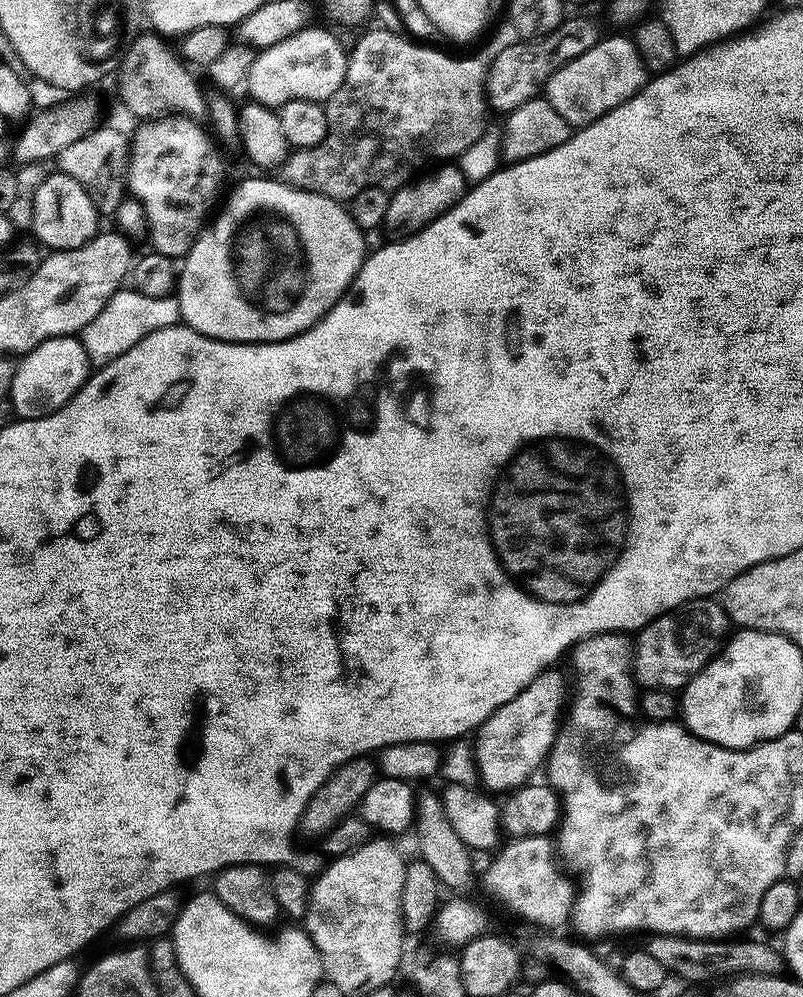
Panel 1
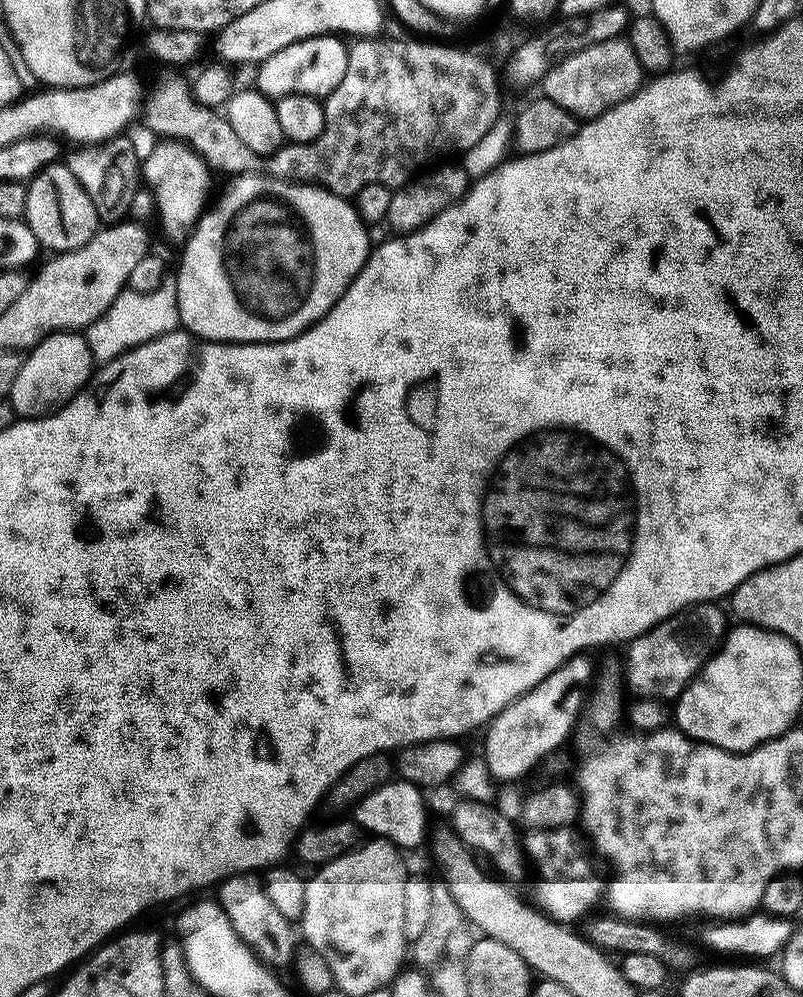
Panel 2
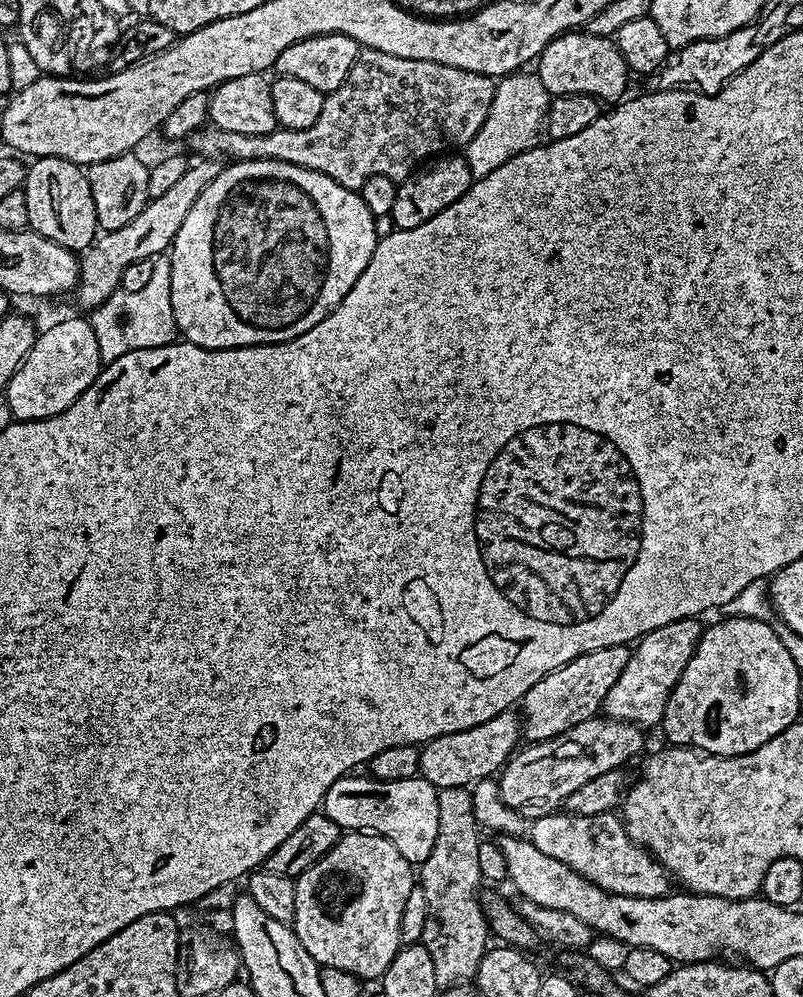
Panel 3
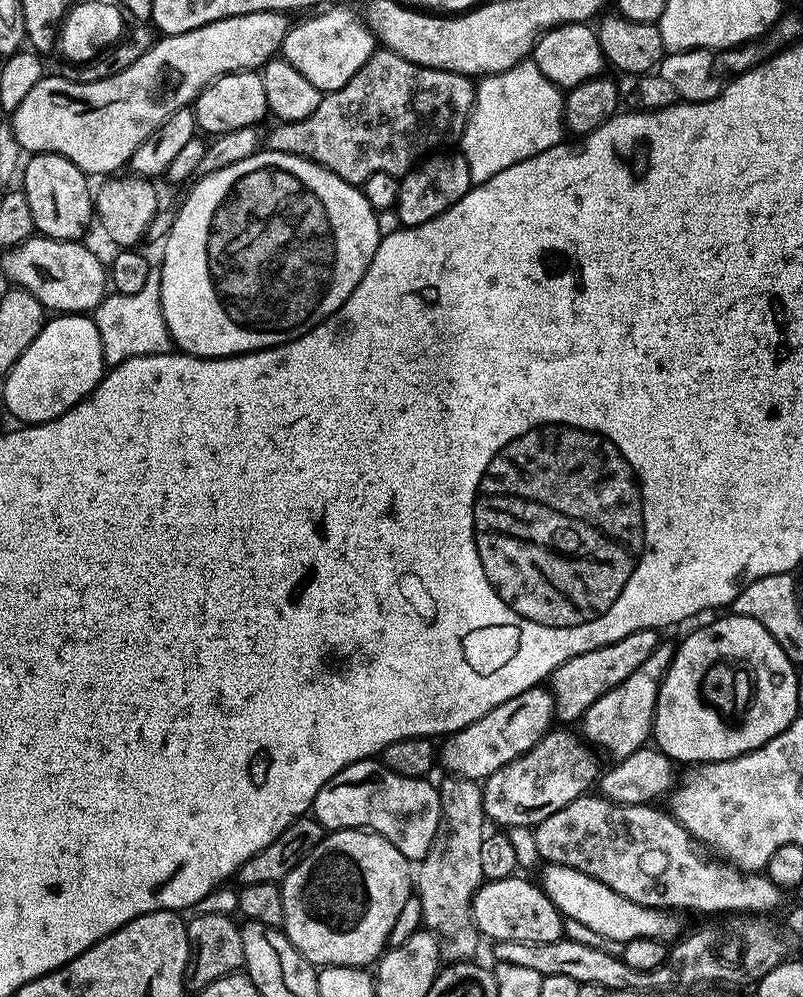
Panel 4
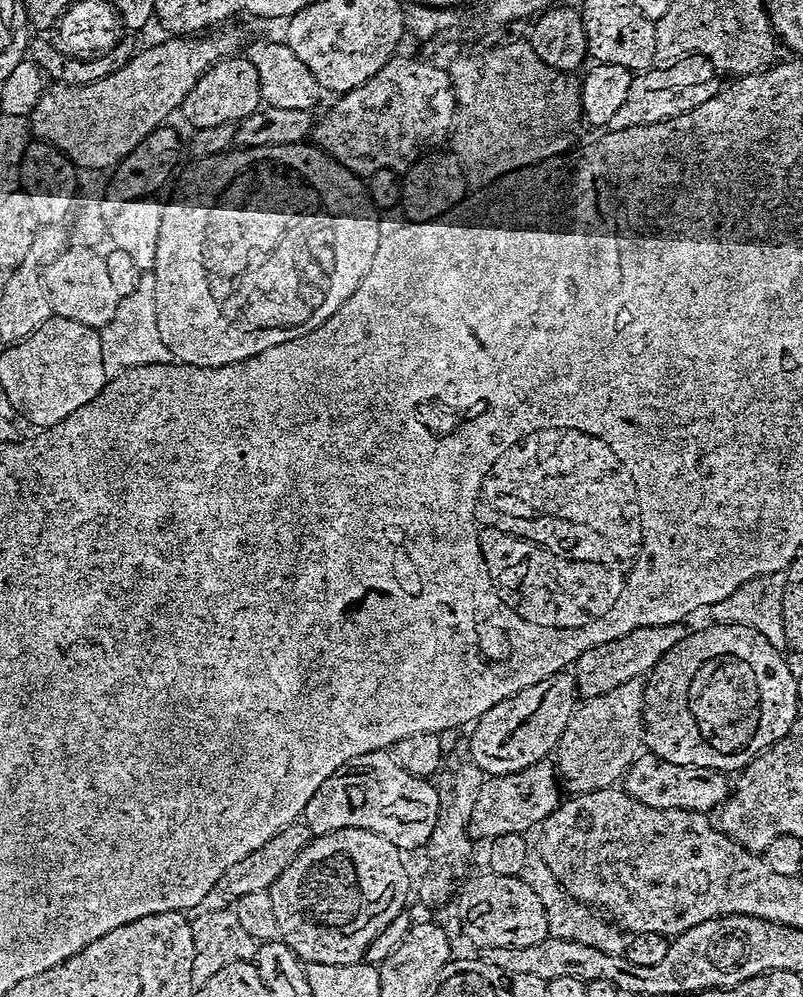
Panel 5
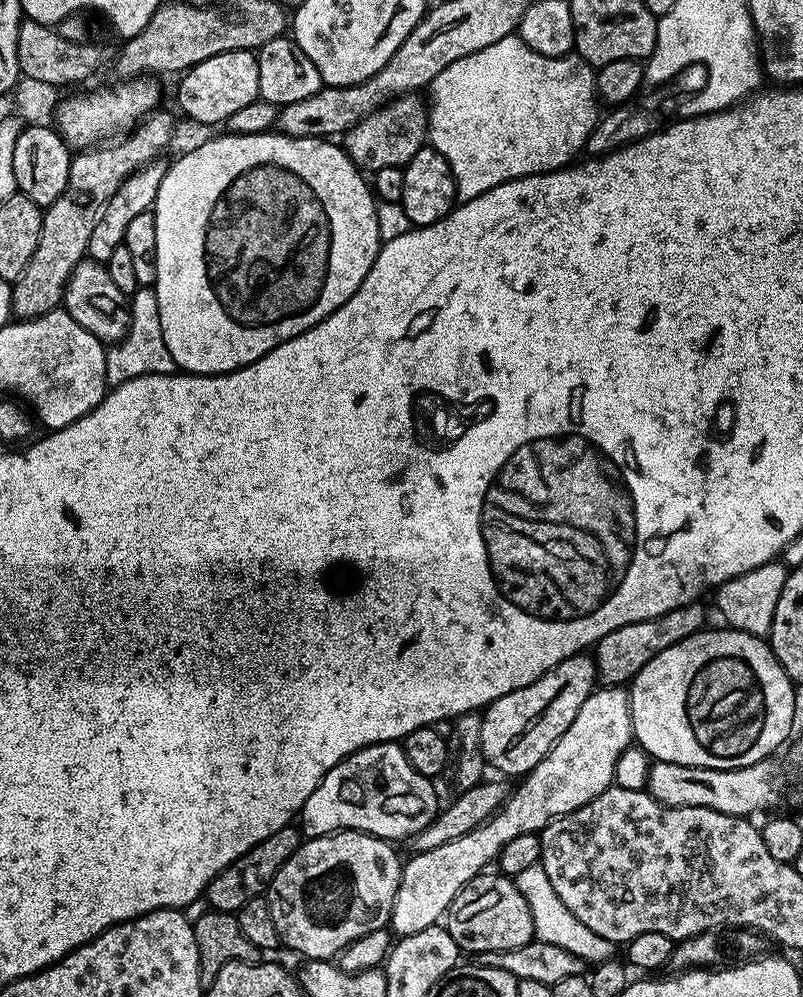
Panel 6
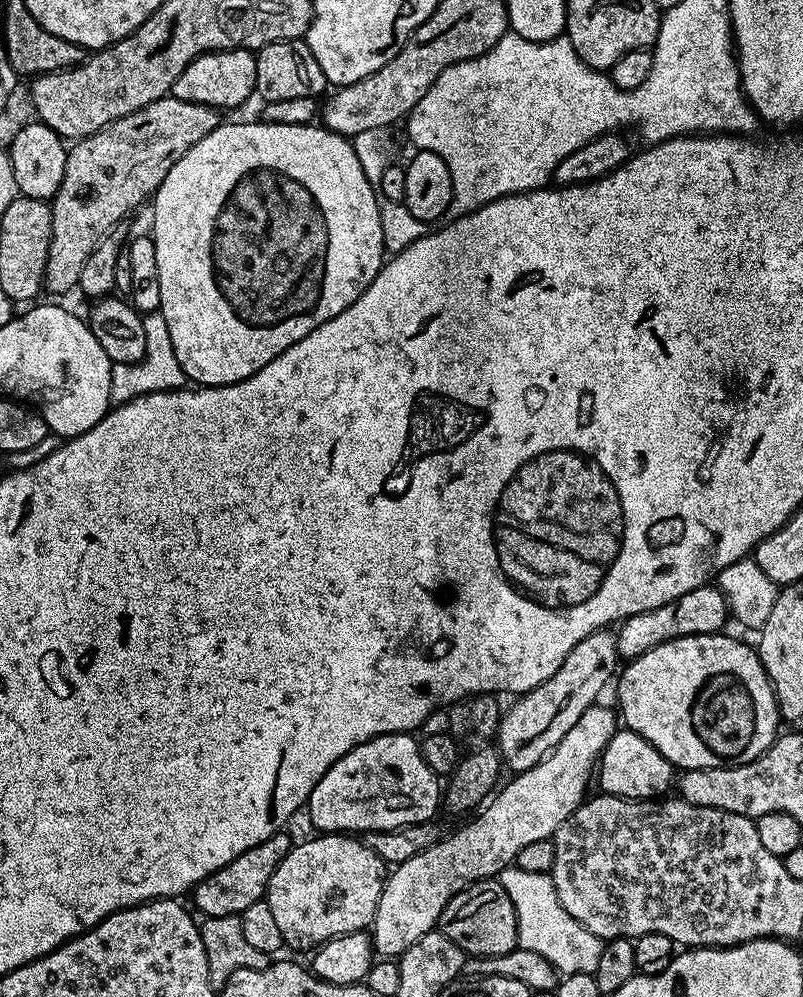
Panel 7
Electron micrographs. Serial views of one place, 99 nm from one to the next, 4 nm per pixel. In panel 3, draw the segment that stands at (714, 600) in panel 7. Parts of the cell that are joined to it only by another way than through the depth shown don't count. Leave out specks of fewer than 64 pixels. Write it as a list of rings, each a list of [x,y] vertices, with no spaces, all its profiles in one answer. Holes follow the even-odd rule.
[[[626,644],[599,648],[566,662],[561,668],[534,682],[522,701],[523,739],[528,742],[549,740],[578,726],[578,722],[593,719],[603,709],[606,694],[610,694],[610,686],[618,682],[618,674],[626,670],[629,651]]]

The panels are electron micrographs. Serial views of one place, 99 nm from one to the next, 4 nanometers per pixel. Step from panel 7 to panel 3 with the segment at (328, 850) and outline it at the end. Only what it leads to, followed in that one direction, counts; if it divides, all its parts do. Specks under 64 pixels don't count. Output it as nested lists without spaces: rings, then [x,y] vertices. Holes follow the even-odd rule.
[[[349,831],[341,835],[333,846],[314,866],[307,868],[296,881],[296,919],[294,931],[302,946],[326,968],[346,970],[361,981],[379,981],[384,972],[394,962],[400,951],[400,923],[402,906],[410,898],[414,886],[414,868],[386,838],[370,832]]]

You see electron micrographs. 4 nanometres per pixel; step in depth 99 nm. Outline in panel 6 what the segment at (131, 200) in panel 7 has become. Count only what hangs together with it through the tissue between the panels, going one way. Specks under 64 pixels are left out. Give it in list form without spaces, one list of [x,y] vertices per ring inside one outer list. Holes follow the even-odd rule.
[[[157,110],[148,113],[123,138],[105,143],[103,146],[85,148],[73,155],[66,190],[62,190],[57,200],[43,209],[44,221],[42,222],[42,234],[38,238],[38,250],[34,250],[34,258],[30,258],[26,270],[12,284],[12,316],[16,320],[33,320],[48,312],[55,312],[61,307],[68,279],[74,274],[80,261],[87,257],[90,234],[94,234],[94,226],[100,223],[100,217],[104,215],[104,208],[110,202],[110,198],[114,198],[114,194],[120,189],[127,176],[132,176],[139,168],[144,168],[157,158],[163,157],[160,155],[163,154],[164,147],[171,140],[172,116],[168,112]]]

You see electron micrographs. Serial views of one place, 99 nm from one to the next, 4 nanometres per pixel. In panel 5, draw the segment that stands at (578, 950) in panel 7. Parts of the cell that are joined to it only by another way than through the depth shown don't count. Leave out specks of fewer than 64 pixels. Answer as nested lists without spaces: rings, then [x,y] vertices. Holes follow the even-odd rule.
[[[529,851],[526,858],[526,870],[523,874],[526,881],[538,894],[539,901],[545,907],[546,922],[549,923],[548,935],[554,938],[566,938],[566,942],[583,942],[586,946],[594,946],[594,950],[602,950],[606,954],[618,954],[622,956],[628,946],[628,936],[623,928],[616,927],[611,919],[599,920],[597,913],[589,905],[580,903],[573,896],[564,891],[564,887],[550,874],[550,866],[540,856],[539,851]]]

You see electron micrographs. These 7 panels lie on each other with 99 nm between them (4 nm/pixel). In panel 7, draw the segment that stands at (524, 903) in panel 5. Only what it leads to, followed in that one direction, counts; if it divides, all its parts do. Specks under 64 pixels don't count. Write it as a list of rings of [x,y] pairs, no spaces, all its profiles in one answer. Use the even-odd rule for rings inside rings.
[[[498,880],[476,881],[455,895],[440,915],[438,930],[471,957],[506,954],[519,945],[513,902]]]

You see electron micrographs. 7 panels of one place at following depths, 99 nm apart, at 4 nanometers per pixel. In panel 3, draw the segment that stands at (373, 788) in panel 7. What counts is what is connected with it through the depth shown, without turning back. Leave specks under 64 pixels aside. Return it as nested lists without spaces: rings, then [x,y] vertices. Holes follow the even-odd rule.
[[[360,774],[343,777],[344,792],[336,790],[325,796],[324,815],[338,822],[342,830],[370,832],[386,838],[413,866],[424,864],[426,858],[430,858],[430,850],[434,850],[434,838],[438,838],[438,790],[417,775],[402,782],[380,782],[373,792],[364,792],[364,787],[370,784],[369,777],[356,775]]]

